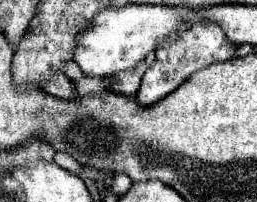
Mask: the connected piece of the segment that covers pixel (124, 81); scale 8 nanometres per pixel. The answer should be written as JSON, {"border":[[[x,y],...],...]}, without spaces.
{"border":[[[144,58],[138,66],[126,70],[126,72],[118,72],[110,78],[110,86],[108,90],[114,90],[116,94],[124,94],[128,98],[136,98],[136,92],[138,92],[138,86],[140,86],[140,80],[144,76],[144,70],[150,66],[152,58]]]}

